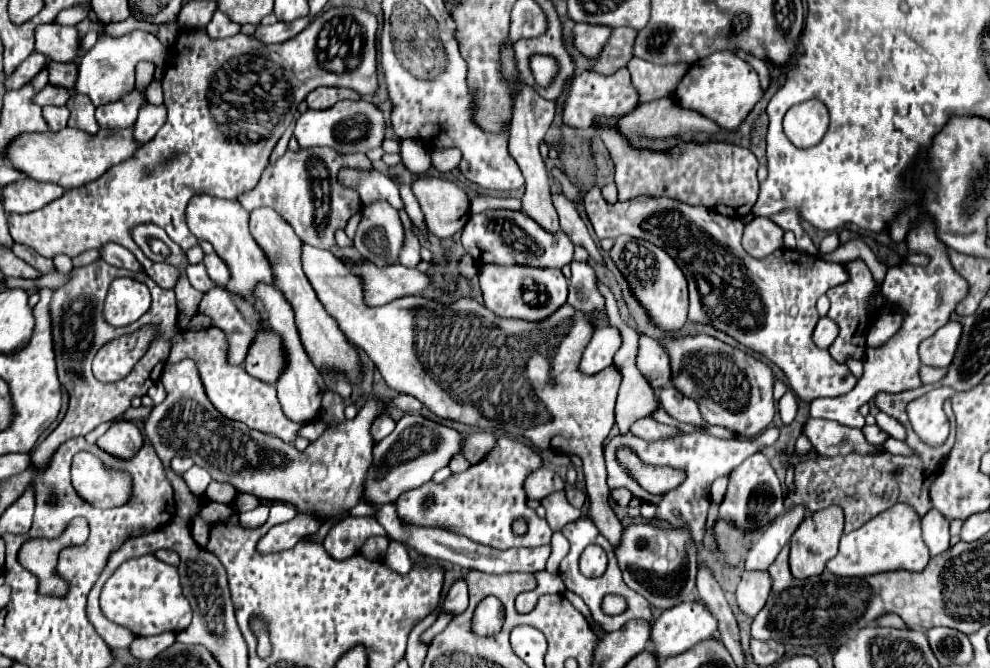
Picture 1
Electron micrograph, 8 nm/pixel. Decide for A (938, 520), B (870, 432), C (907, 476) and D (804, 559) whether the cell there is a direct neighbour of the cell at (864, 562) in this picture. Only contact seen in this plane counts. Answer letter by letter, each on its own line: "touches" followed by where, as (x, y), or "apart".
A: touches (923, 538)
B: apart
C: touches (885, 510)
D: touches (836, 553)

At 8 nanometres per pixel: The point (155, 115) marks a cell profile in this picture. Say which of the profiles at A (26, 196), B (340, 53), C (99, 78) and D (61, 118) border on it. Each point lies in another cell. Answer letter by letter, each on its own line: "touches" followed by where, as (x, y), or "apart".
A: apart
B: touches (161, 126)
C: apart
D: apart

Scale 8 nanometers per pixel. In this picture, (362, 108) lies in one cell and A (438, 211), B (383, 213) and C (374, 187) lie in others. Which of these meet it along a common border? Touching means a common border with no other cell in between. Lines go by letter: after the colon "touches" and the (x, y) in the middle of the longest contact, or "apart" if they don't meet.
A: apart
B: apart
C: apart

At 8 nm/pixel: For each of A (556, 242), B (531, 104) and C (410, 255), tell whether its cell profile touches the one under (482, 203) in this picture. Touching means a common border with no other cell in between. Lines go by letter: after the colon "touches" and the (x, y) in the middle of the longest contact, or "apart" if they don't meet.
A: touches (496, 209)
B: touches (520, 202)
C: apart

